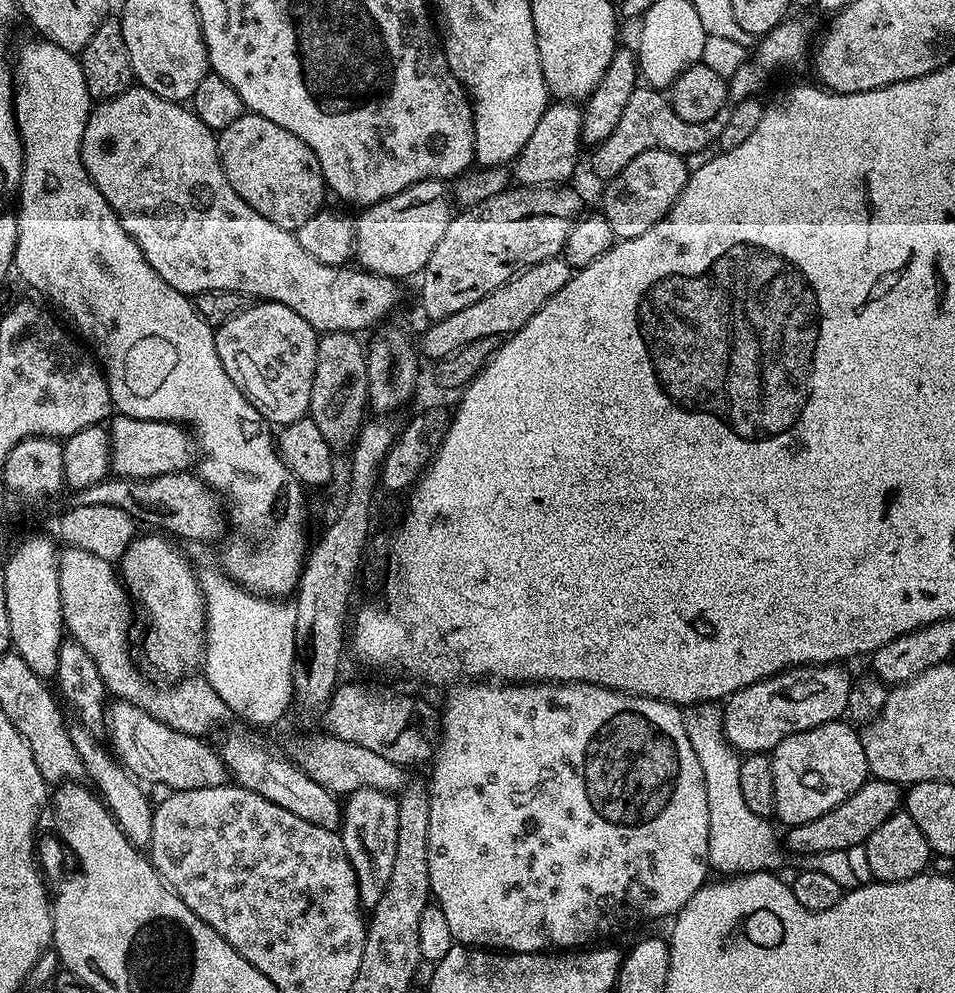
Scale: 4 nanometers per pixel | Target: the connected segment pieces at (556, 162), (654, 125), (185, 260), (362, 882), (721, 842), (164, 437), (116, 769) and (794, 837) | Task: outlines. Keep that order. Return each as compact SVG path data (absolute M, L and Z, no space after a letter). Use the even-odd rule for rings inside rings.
M552 102L549 103L548 109L542 114L542 118L538 118L538 126L534 126L534 134L530 134L530 142L526 142L526 146L520 151L519 156L514 161L514 167L516 167L516 176L514 172L514 180L517 185L520 186L560 186L568 180L576 172L576 163L580 160L580 148L582 149L582 141L580 135L582 134L582 120L584 114L581 105L576 102Z
M637 86L634 94L630 94L630 102L626 102L626 110L618 126L614 126L610 138L595 145L592 172L600 182L607 182L622 174L622 170L626 170L626 166L630 166L638 154L646 154L646 150L670 150L682 157L706 150L719 141L722 126L726 126L727 121L728 112L722 111L705 124L686 122L674 114L671 99L663 91L651 86Z
M139 86L127 88L113 100L97 103L88 115L80 157L86 174L114 210L126 234L138 242L146 262L174 290L185 294L234 290L246 298L290 306L298 318L310 322L317 334L367 333L385 323L400 304L400 288L396 285L399 283L393 277L379 276L356 266L318 262L314 254L302 250L295 231L262 218L258 210L251 208L230 186L222 170L217 133L183 103L167 100Z
M363 788L348 793L342 804L342 823L338 829L342 842L346 846L346 858L354 866L358 878L358 894L365 909L375 908L378 898L386 894L386 882L390 882L390 870L394 870L394 850L398 848L398 799L391 792Z
M709 702L706 704L695 705L691 709L690 715L685 719L686 734L690 738L690 746L694 746L694 754L698 754L698 762L702 766L702 774L706 782L706 802L710 806L710 834L708 835L708 862L713 869L716 868L720 874L743 874L746 872L763 872L765 870L776 870L780 864L780 848L782 852L782 844L776 841L776 832L768 825L769 821L765 817L754 814L754 810L750 810L750 806L746 806L746 801L742 798L742 782L738 779L740 773L740 761L742 759L741 753L737 752L728 742L728 737L724 734L724 713L715 703Z
M117 415L111 421L110 435L111 471L128 480L145 480L162 474L182 472L194 460L194 444L189 433L181 425L170 424L166 420L139 420L133 416Z
M79 722L69 723L68 733L70 742L74 742L74 750L78 750L78 758L82 758L84 773L100 798L107 805L112 817L118 822L122 834L135 846L144 850L150 842L150 830L152 829L152 814L154 811L153 801L148 801L148 796L143 792L141 781L137 780L127 768L124 767L109 752L107 747L100 745L94 736L93 729Z
M869 778L868 781L858 790L854 790L854 794L850 794L838 806L834 806L834 810L830 810L826 814L822 814L822 818L814 818L814 822L806 822L798 824L787 829L788 844L786 840L786 848L792 852L797 852L800 856L816 856L819 852L840 852L847 853L849 848L864 844L870 838L870 834L874 834L874 830L878 830L878 826L882 826L882 822L886 822L886 818L890 818L894 812L901 811L902 808L902 788L899 784L891 784L885 780Z

